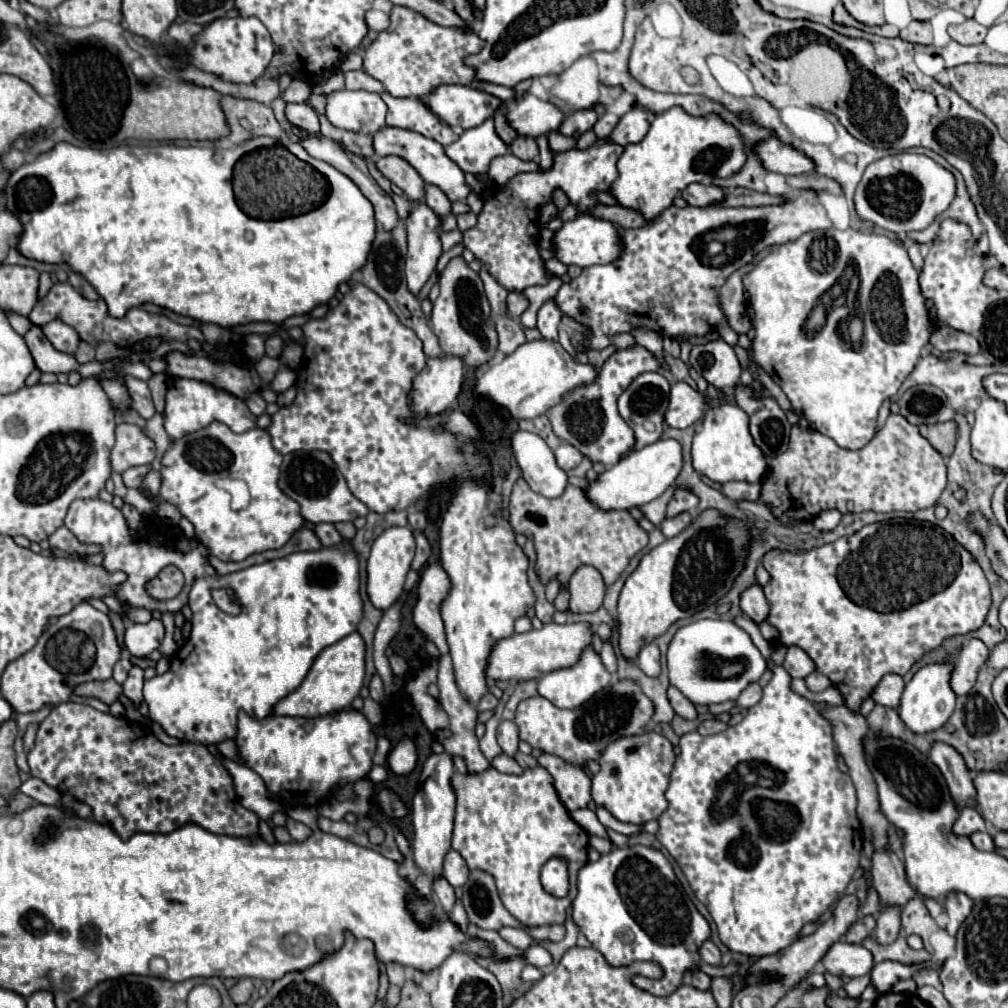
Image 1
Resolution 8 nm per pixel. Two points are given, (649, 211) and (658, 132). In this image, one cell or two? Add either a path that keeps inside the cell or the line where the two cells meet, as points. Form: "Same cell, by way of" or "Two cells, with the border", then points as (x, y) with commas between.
Same cell, by way of (660, 172)

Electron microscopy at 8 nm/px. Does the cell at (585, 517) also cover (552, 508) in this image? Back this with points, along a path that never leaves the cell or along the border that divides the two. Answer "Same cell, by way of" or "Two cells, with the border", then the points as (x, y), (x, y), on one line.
Same cell, by way of (557, 522)

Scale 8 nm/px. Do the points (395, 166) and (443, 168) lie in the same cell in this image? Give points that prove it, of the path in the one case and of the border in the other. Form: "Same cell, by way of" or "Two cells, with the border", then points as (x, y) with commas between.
Two cells, with the border (376, 158), (388, 157), (389, 155), (402, 157), (421, 175), (426, 184)

